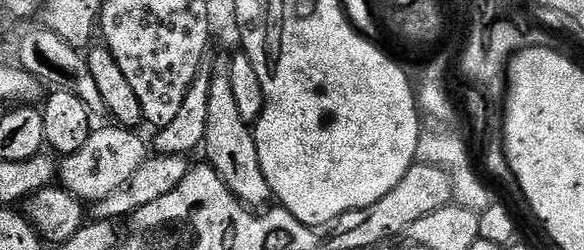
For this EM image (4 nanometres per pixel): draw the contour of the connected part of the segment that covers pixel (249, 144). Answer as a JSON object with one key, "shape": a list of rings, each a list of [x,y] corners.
{"shape":[[[228,74],[214,75],[211,82],[204,152],[209,159],[206,160],[208,167],[216,170],[219,178],[223,178],[227,190],[231,190],[231,194],[235,194],[235,198],[242,204],[261,210],[273,200],[271,186],[267,186],[267,178],[263,178],[263,166],[259,166],[259,150],[255,150],[253,129],[250,124],[243,122],[243,117],[239,114]]]}

